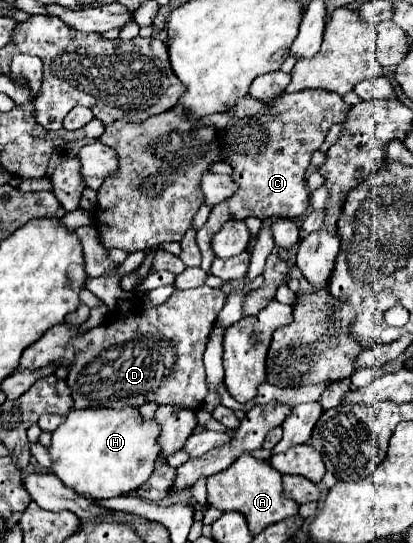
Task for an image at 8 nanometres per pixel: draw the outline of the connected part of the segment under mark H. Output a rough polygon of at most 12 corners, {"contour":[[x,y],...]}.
{"contour":[[133,407],[71,409],[49,471],[87,499],[129,495],[159,457]]}

